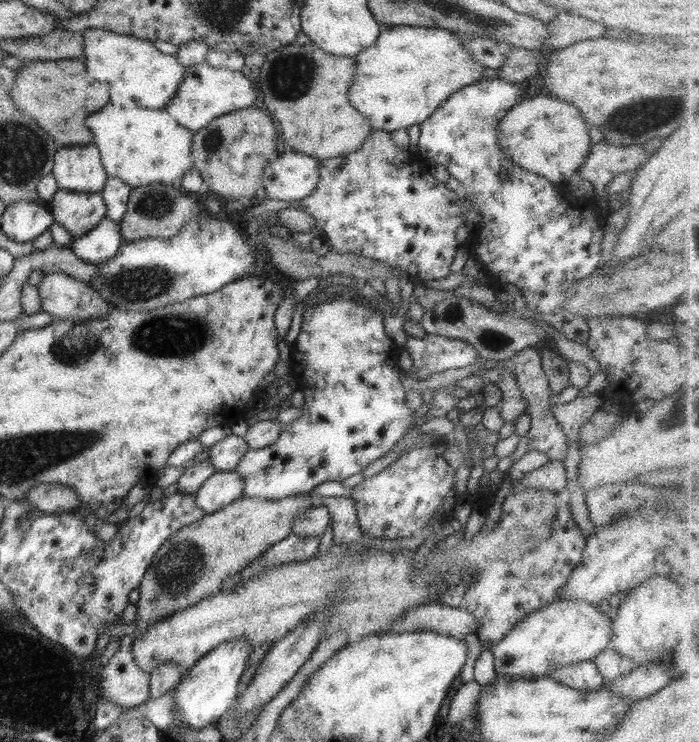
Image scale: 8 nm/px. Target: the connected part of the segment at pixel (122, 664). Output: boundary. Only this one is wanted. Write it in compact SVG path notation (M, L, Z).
M135 634L121 637L121 646L101 669L98 696L123 710L135 708L150 699L150 677L140 670L131 651Z

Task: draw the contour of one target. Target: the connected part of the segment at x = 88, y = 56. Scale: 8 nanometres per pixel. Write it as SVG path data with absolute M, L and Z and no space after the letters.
M102 28L84 29L81 33L84 37L86 72L94 80L111 86L110 102L114 106L122 104L122 100L134 100L136 106L164 110L182 82L186 66L182 66L174 55L162 53L147 40Z

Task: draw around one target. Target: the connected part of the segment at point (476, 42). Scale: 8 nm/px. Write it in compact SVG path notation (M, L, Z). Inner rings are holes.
M487 36L465 40L463 46L478 64L488 68L501 67L505 63L508 53L515 47Z

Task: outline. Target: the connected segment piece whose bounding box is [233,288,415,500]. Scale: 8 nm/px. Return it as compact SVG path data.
M351 290L342 293L343 297L337 297L334 299L328 299L327 301L314 300L313 305L304 312L303 321L298 334L298 338L292 344L291 357L289 358L289 368L291 370L291 376L297 382L298 388L304 393L305 401L301 406L302 416L300 418L294 419L294 422L285 425L283 431L280 433L278 440L271 444L271 446L266 446L266 448L259 449L248 449L246 454L242 456L240 462L238 462L237 467L234 468L234 472L241 474L242 481L244 481L244 491L243 496L249 496L250 498L260 498L262 500L280 500L281 498L286 498L292 495L298 495L301 493L308 493L313 491L318 486L324 484L324 482L342 482L343 480L349 478L349 476L354 476L365 470L365 468L371 462L382 458L386 455L388 450L394 448L399 441L401 441L406 433L410 431L410 426L414 424L412 422L412 416L415 410L412 410L406 405L405 401L405 388L401 383L401 374L404 372L397 365L398 357L403 347L396 346L396 344L386 335L383 326L383 318L378 312L375 312L369 306L358 305L357 301L353 301L352 297L357 293L357 290Z

